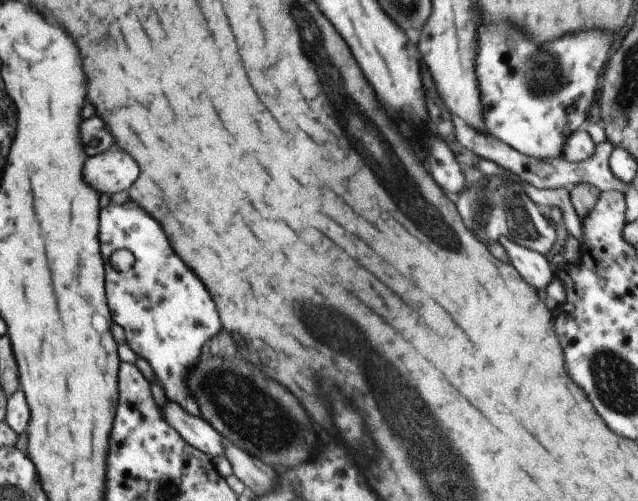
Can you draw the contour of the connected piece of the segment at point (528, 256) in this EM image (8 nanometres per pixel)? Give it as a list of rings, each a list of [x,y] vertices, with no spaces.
[[[507,237],[498,239],[498,241],[502,243],[502,247],[506,249],[512,265],[520,271],[522,279],[526,279],[528,285],[532,285],[536,289],[546,289],[552,279],[556,278],[556,273],[552,271],[545,255],[516,245]]]

